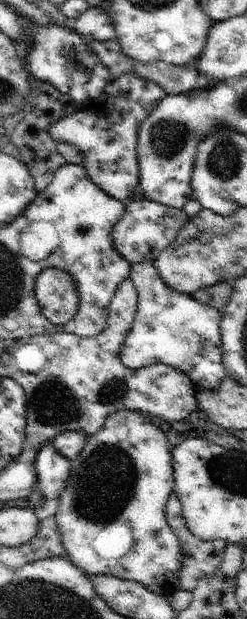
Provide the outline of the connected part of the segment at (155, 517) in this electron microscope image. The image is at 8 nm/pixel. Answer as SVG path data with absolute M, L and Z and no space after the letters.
M121 410L121 412L109 414L103 428L97 434L88 437L83 450L72 461L71 476L69 476L67 486L61 494L61 498L53 502L56 505L55 520L57 520L57 528L61 532L61 544L65 546L65 556L79 569L83 568L88 576L115 576L118 579L138 582L145 586L149 592L164 596L178 590L177 574L183 568L183 554L181 554L178 536L173 532L166 519L166 504L169 502L169 496L174 490L172 466L172 448L167 440L167 435L161 428L151 422L147 414L141 414L135 412L135 410Z

